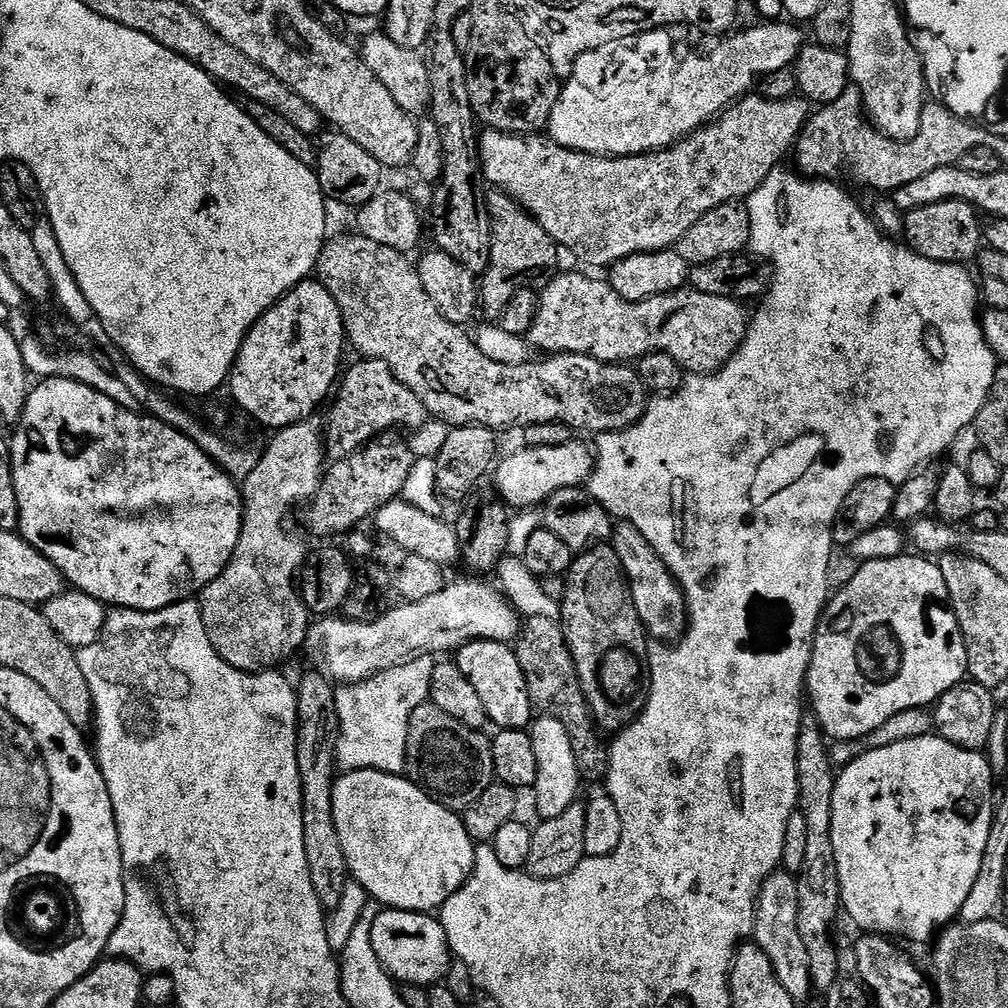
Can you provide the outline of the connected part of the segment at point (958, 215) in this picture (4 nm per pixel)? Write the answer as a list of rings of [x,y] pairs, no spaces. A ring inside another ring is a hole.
[[[953,198],[909,211],[902,228],[908,231],[907,243],[920,256],[940,260],[943,264],[967,265],[982,251],[982,221],[979,218],[976,205]]]

